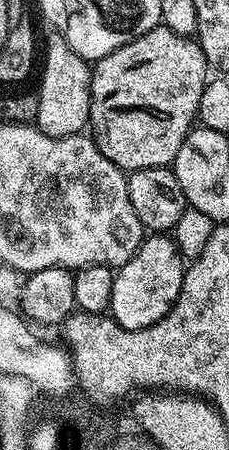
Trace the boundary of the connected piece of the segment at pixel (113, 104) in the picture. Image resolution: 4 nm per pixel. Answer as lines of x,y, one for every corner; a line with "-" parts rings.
163,24
98,58
89,79
89,126
99,152
126,172
172,164
185,137
195,126
200,97
207,83
205,70
207,63
200,44
192,37
171,32

